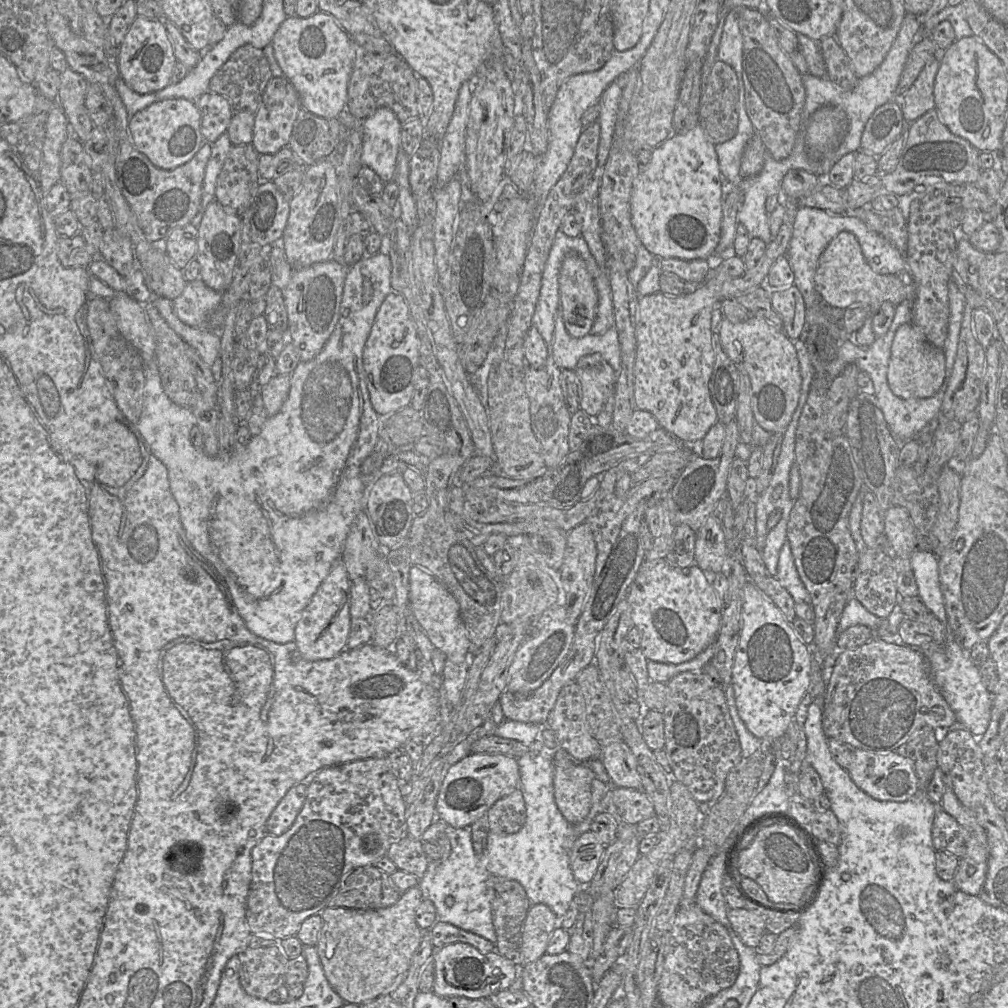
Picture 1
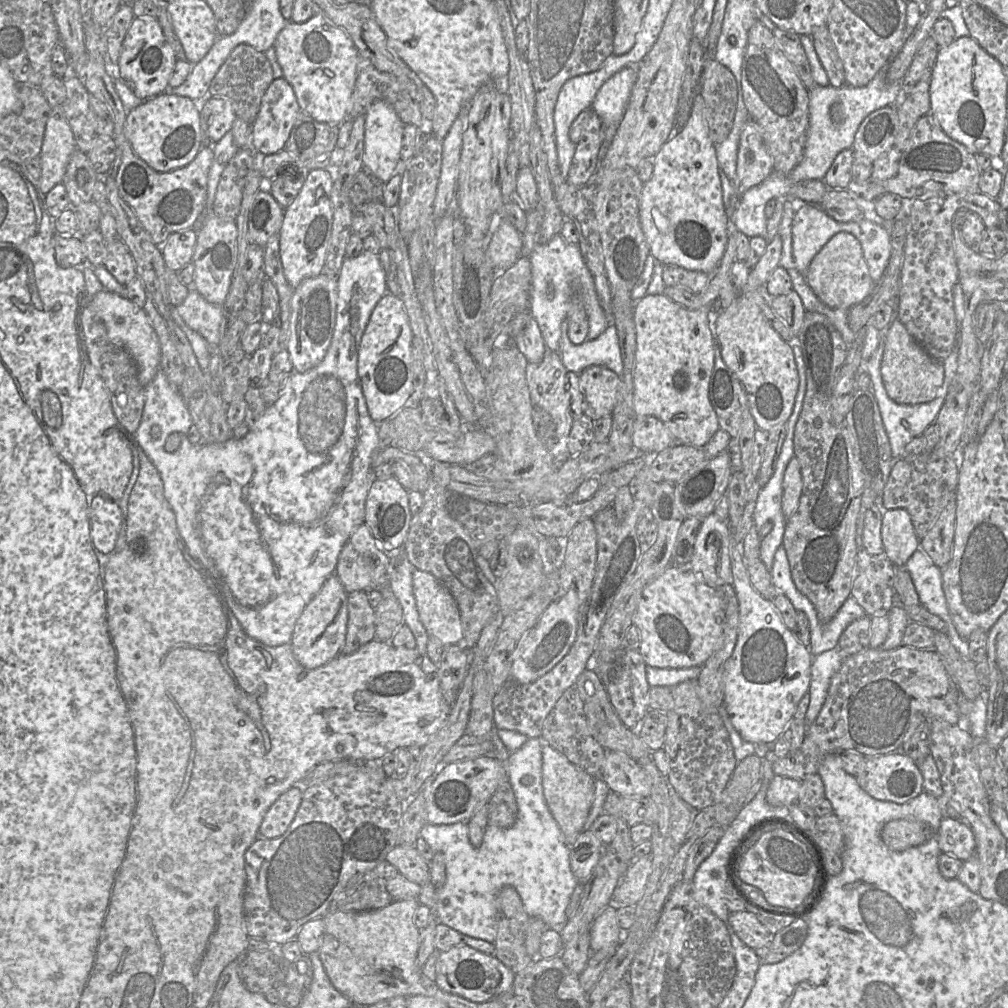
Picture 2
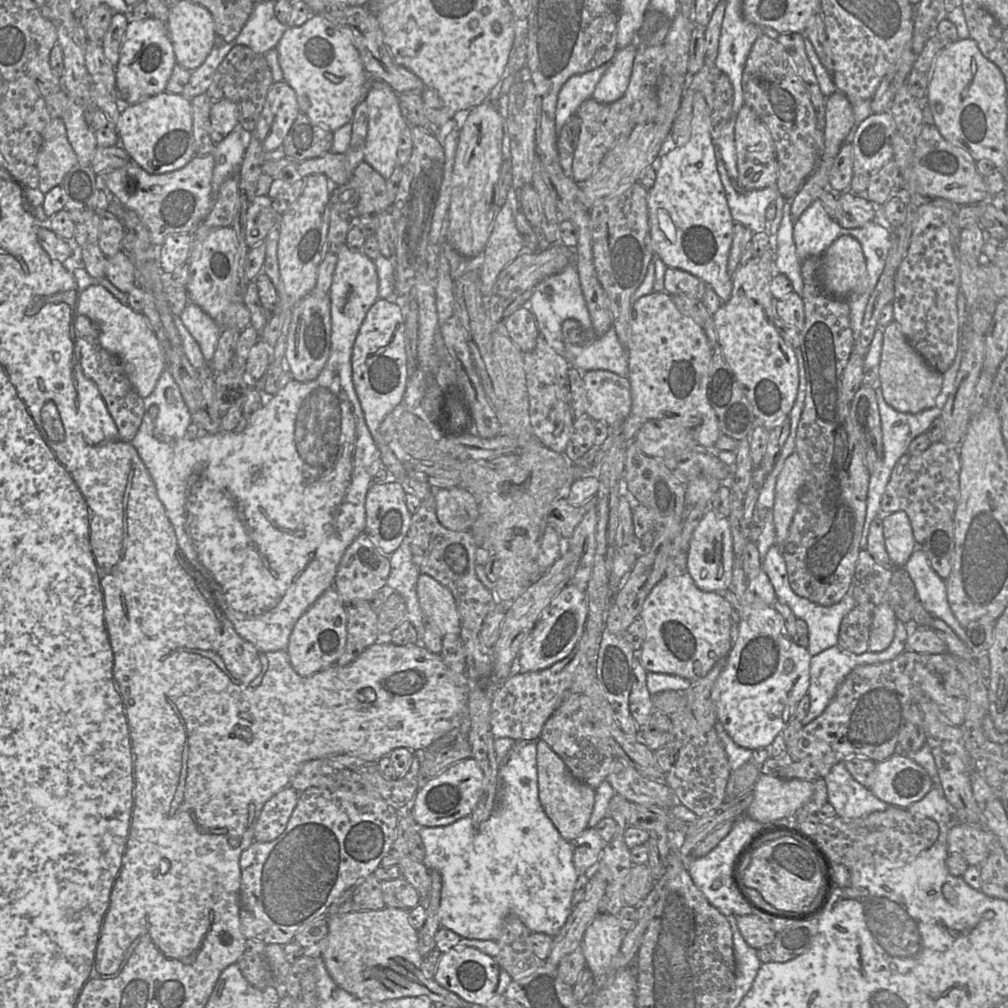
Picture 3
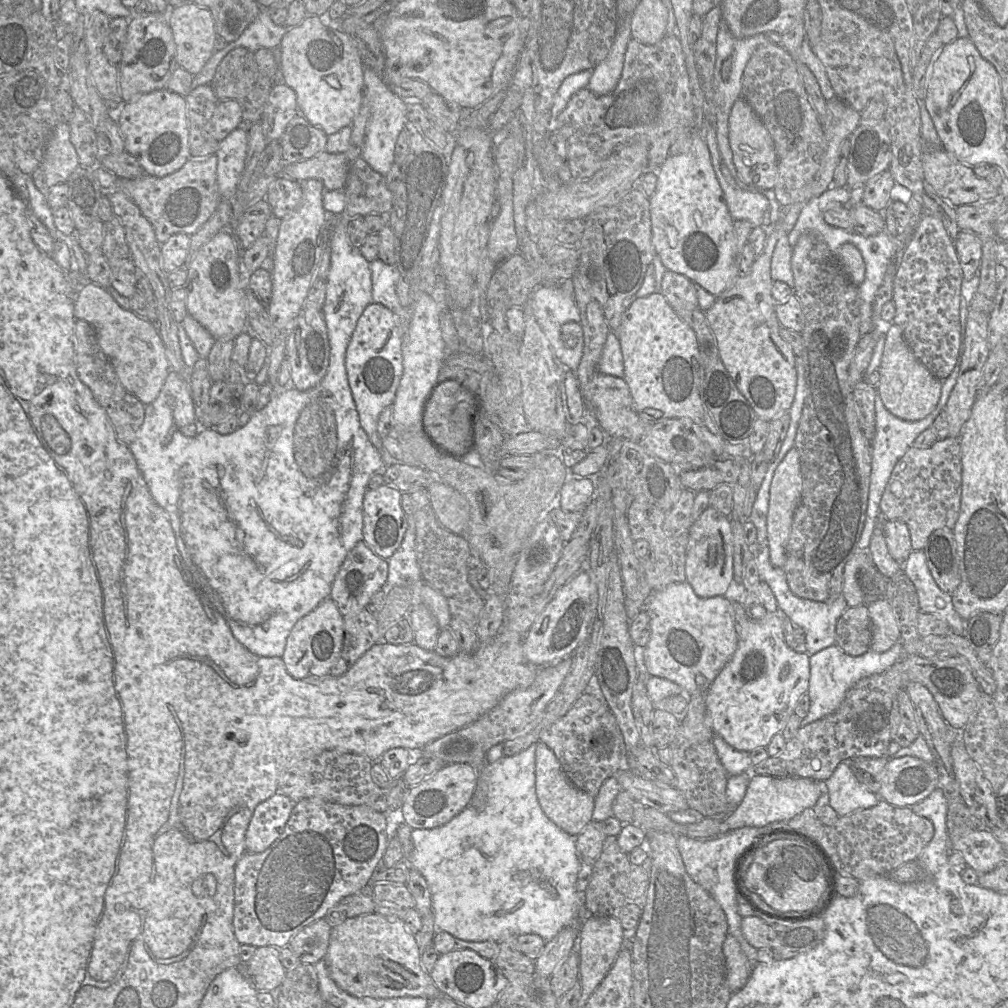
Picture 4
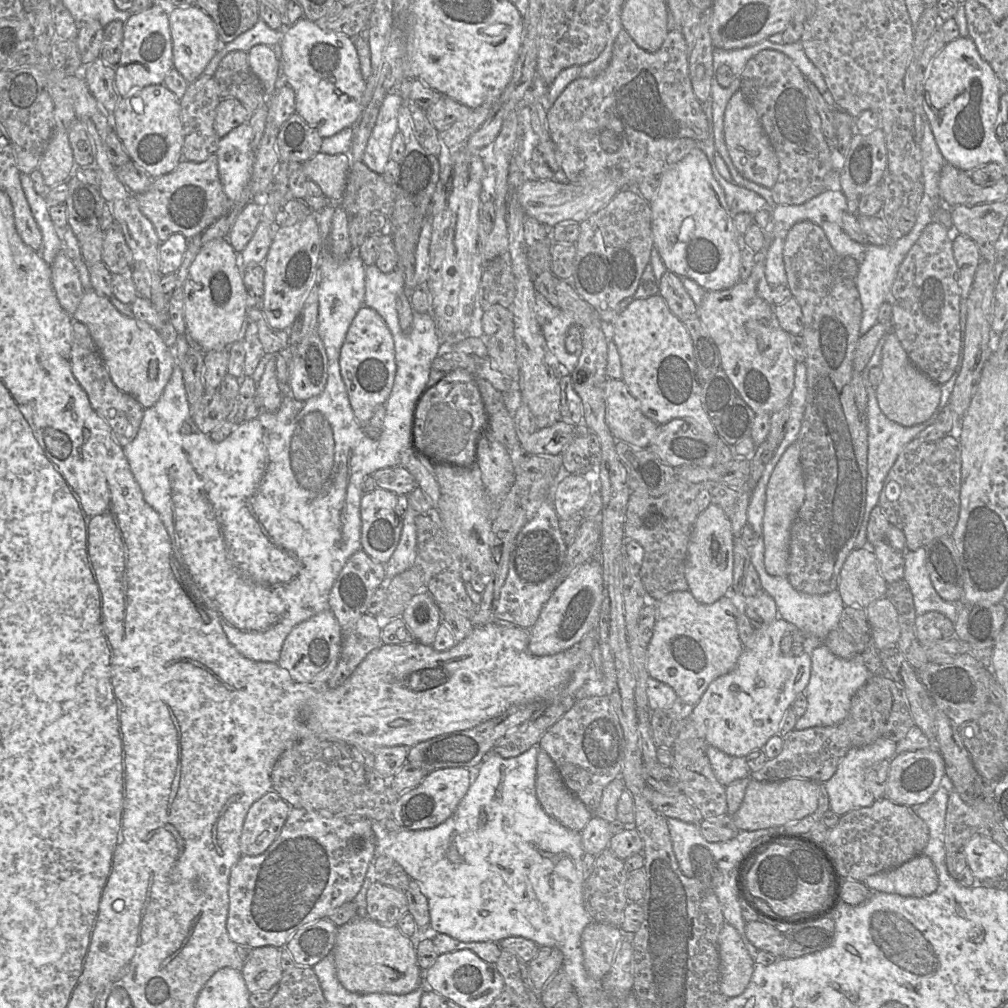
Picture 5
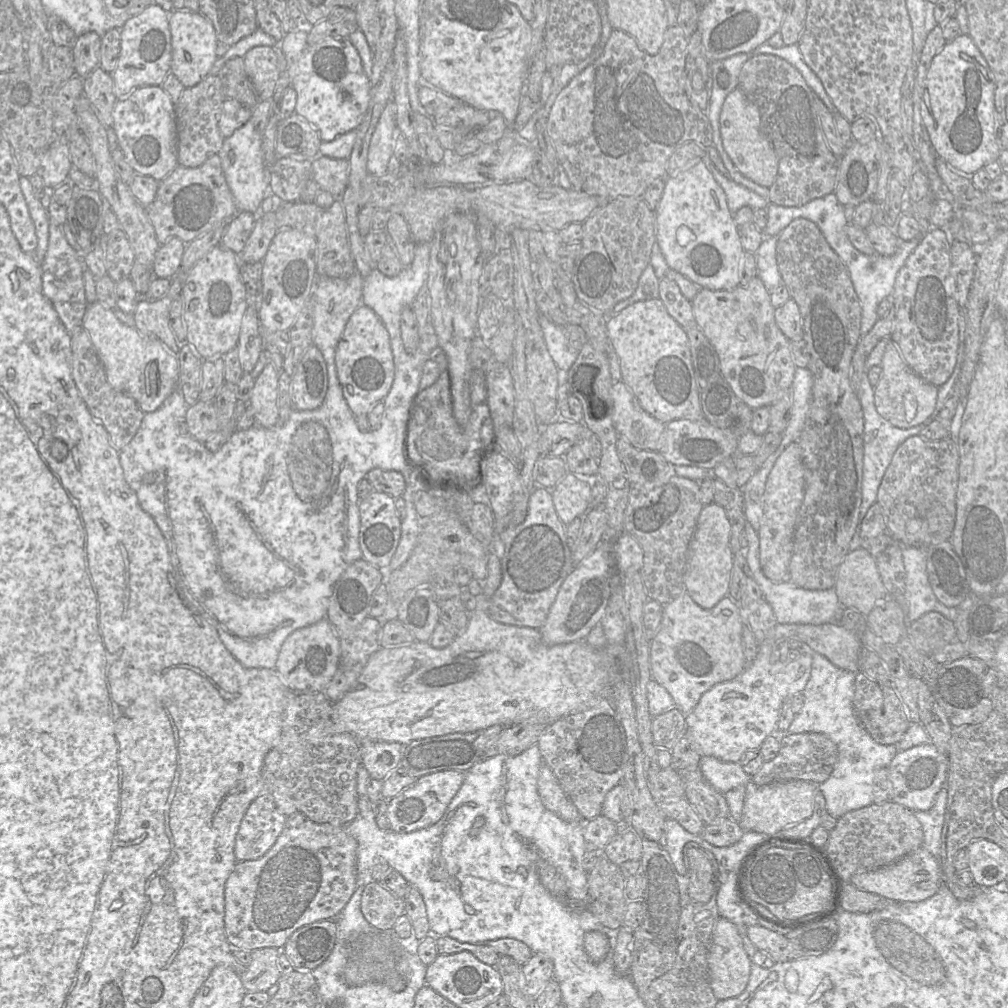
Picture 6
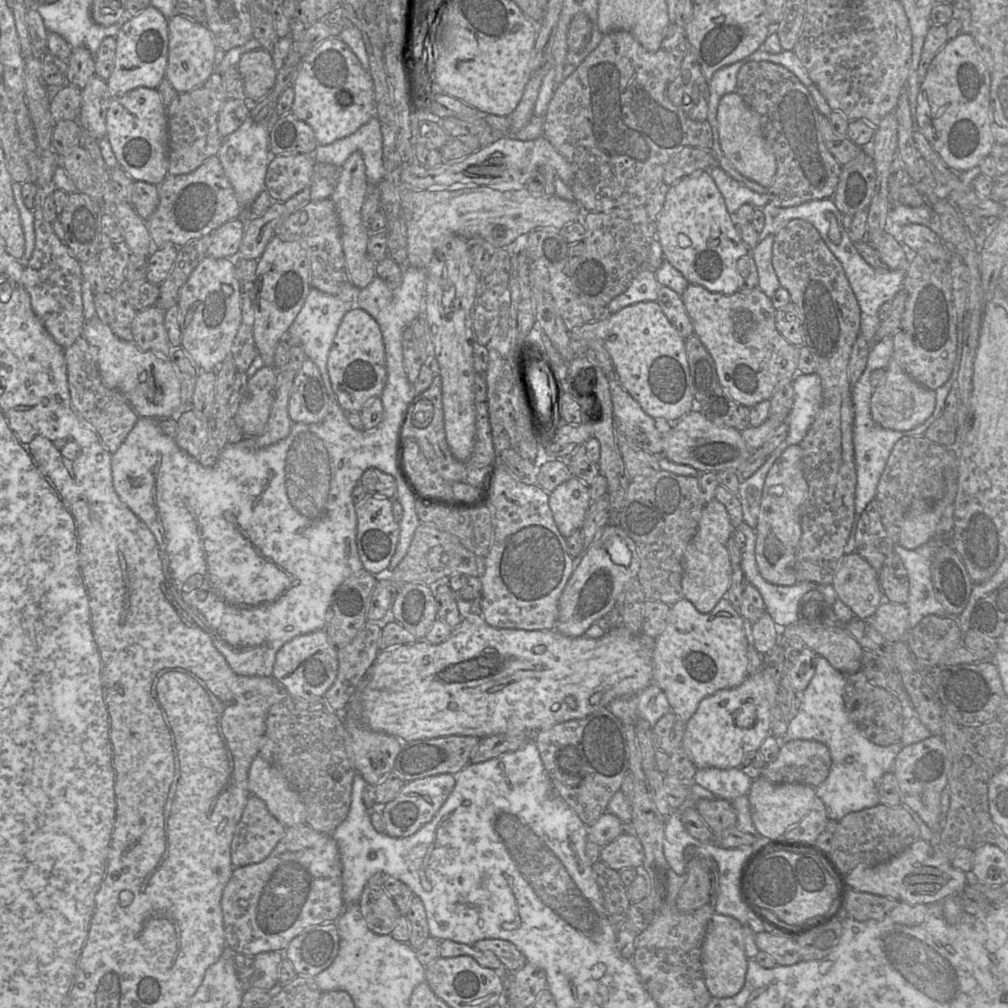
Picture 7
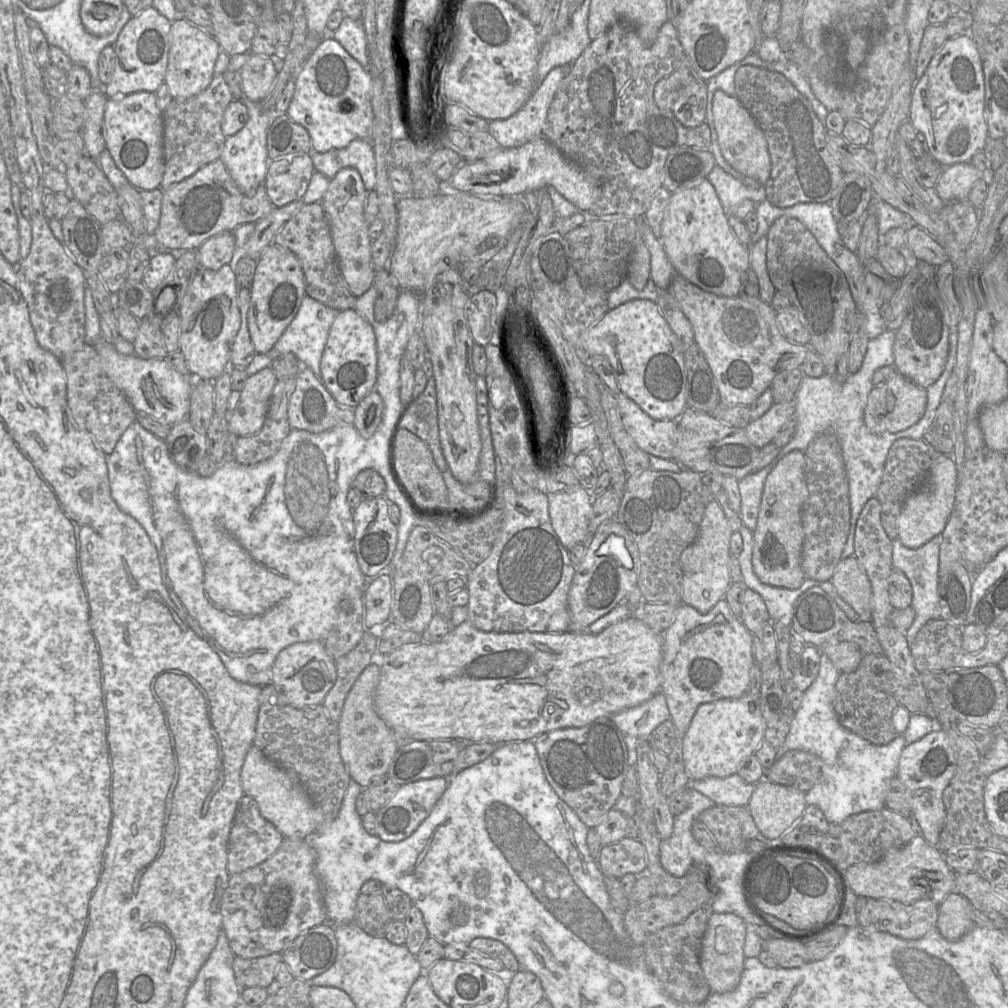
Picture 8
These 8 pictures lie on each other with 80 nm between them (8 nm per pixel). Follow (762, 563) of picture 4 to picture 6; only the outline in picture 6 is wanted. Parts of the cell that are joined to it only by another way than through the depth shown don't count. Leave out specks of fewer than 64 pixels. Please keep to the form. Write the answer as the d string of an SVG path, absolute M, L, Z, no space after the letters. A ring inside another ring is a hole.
M749 522L745 523L749 545L745 550L745 557L752 576L759 585L763 598L771 605L776 621L781 624L812 624L820 625L835 622L838 611L842 607L834 587L824 590L809 590L798 587L791 581L774 582L768 579L760 565L759 535Z

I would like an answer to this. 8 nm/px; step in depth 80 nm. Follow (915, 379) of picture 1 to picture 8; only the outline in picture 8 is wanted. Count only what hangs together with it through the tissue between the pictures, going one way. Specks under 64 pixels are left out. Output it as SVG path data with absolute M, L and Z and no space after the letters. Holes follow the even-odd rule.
M896 372L883 385L873 387L864 410L864 423L874 434L897 433L915 425L924 415L927 391Z

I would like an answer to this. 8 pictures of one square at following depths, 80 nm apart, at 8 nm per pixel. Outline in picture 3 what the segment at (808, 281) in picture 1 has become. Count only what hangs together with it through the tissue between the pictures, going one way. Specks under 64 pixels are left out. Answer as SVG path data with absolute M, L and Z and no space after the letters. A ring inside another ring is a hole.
M815 200L793 225L793 240L798 258L820 257L840 236L850 235Z

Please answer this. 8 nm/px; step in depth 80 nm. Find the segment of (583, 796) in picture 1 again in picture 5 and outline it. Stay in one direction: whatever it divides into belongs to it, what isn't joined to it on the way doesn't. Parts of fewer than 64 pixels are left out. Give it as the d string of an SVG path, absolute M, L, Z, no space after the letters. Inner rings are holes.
M540 748L536 793L545 812L573 831L582 832L593 816L586 805L566 787L554 761Z

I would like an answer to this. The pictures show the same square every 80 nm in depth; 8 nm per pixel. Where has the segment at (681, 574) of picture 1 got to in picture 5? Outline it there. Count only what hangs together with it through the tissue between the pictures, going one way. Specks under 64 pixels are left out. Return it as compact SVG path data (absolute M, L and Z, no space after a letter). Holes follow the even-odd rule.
M689 590L673 591L654 603L656 605L656 621L652 638L646 649L649 675L671 686L681 702L695 706L713 680L730 672L735 667L744 650L737 627L741 605L739 601L732 600L726 595L713 604L702 604L694 598ZM699 679L704 680L701 686L698 686Z

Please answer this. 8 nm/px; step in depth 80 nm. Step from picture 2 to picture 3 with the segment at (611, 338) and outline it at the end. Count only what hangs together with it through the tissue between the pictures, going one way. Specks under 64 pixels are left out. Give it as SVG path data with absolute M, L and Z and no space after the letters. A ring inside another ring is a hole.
M612 327L590 342L580 345L564 342L564 347L564 358L571 367L579 371L608 370L621 377L627 376L627 351L619 342Z

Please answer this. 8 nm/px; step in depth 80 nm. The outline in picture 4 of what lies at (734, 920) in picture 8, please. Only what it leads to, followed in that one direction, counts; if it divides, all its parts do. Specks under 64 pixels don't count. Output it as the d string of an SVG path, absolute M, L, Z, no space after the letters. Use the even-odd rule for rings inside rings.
M730 933L723 943L723 955L727 986L732 993L736 993L748 982L752 973L752 966L740 943Z

